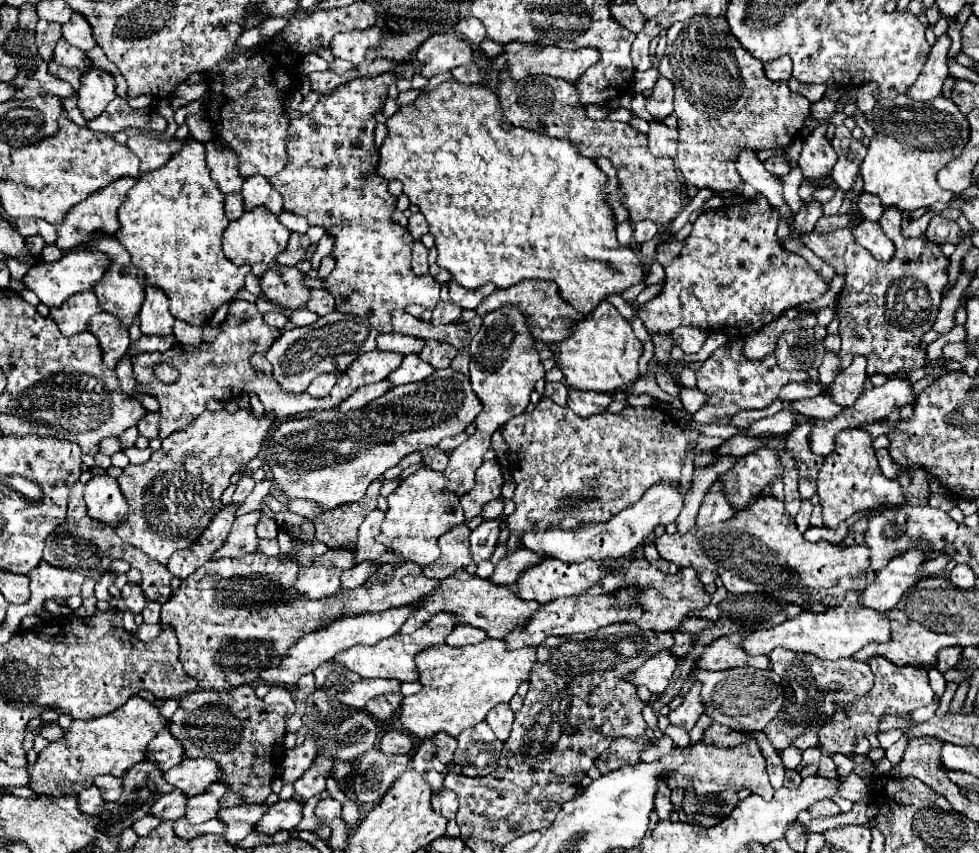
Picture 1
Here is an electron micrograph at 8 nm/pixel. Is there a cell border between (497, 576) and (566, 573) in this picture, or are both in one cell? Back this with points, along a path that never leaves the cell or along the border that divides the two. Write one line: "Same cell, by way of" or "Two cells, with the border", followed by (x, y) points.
Two cells, with the border (514, 587), (524, 571), (528, 571), (529, 568), (541, 563), (544, 559)

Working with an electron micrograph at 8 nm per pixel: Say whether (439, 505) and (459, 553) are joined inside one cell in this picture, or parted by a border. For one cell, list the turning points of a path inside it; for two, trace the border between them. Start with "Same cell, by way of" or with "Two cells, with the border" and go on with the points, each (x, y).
Two cells, with the border (422, 569), (433, 564), (441, 555), (438, 545), (440, 537), (455, 528), (455, 526), (465, 523)

